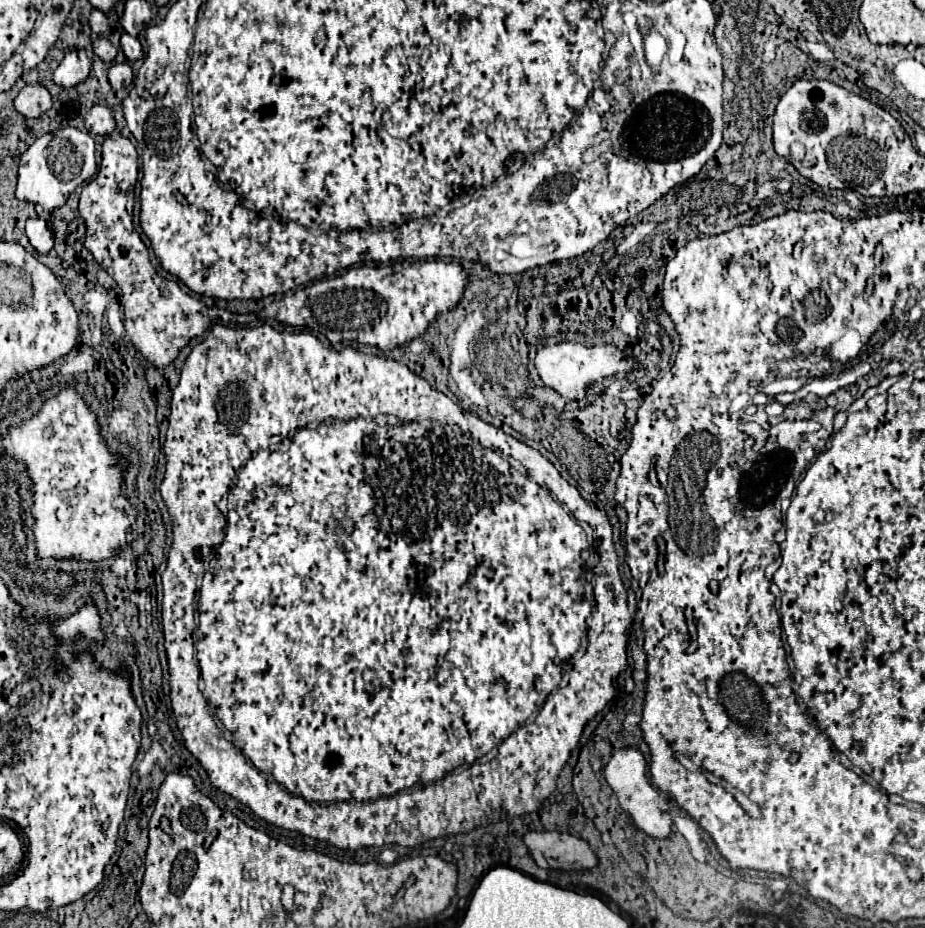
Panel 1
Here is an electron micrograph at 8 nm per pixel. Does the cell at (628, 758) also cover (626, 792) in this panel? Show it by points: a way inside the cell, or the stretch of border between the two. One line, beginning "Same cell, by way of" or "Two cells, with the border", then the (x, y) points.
Same cell, by way of (627, 775)

